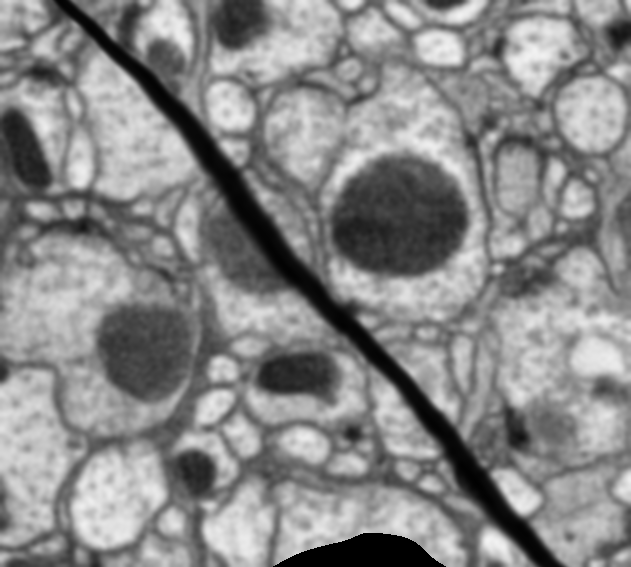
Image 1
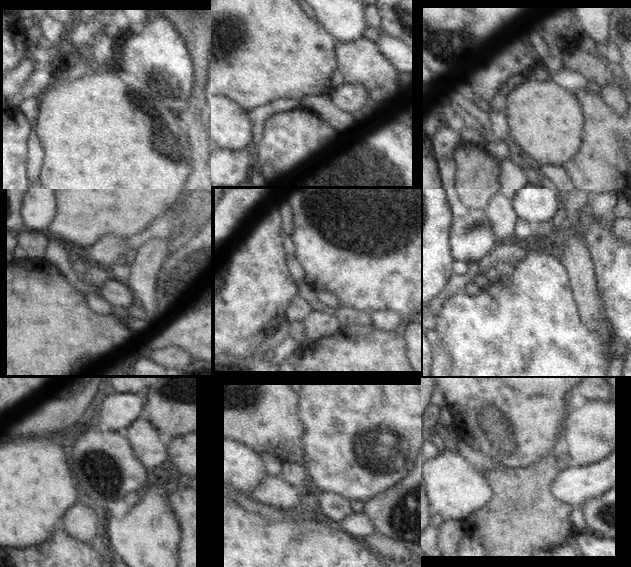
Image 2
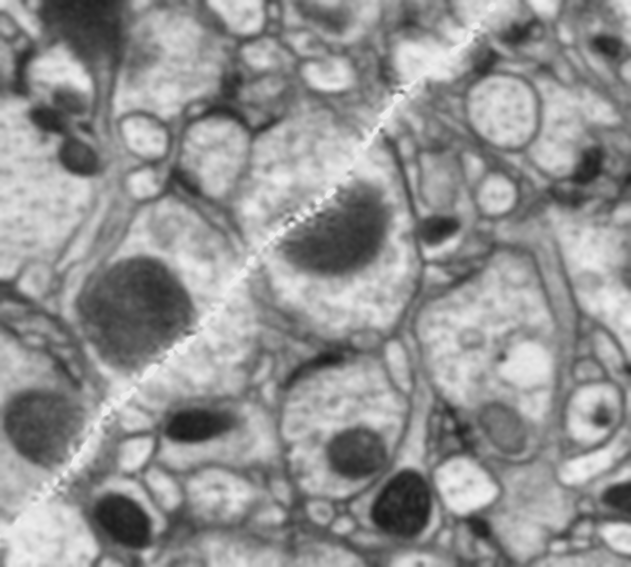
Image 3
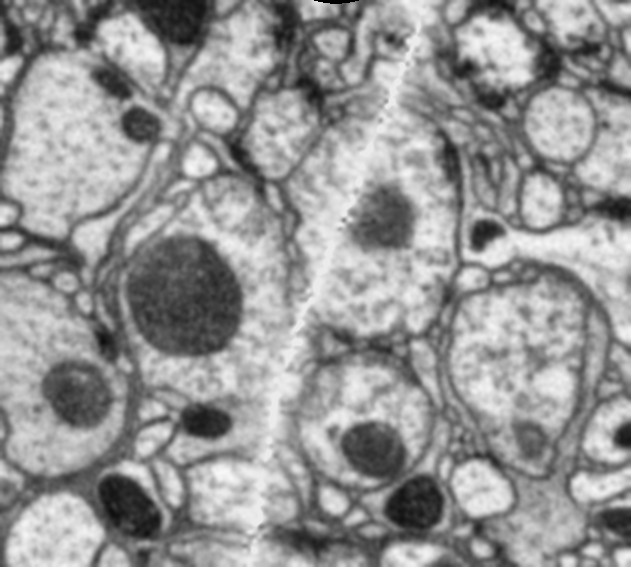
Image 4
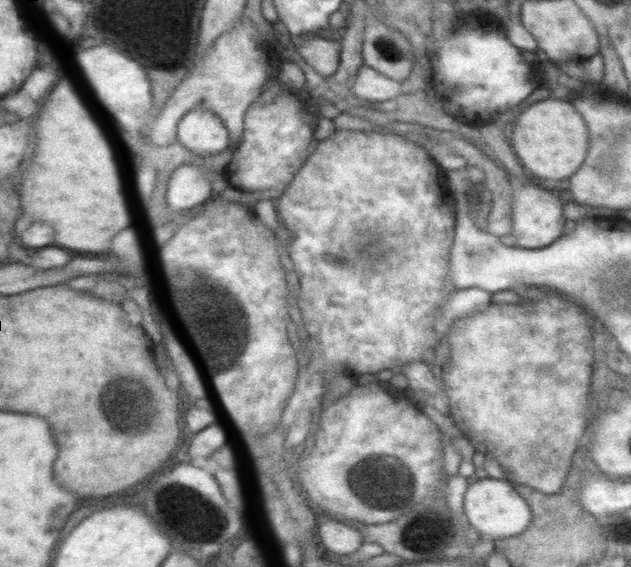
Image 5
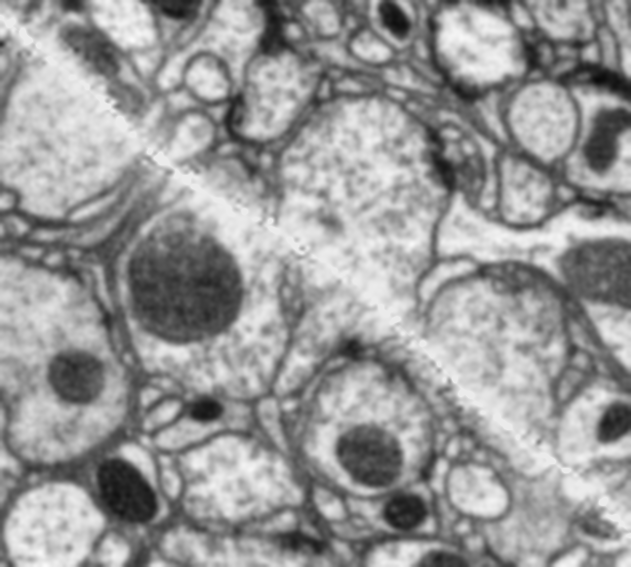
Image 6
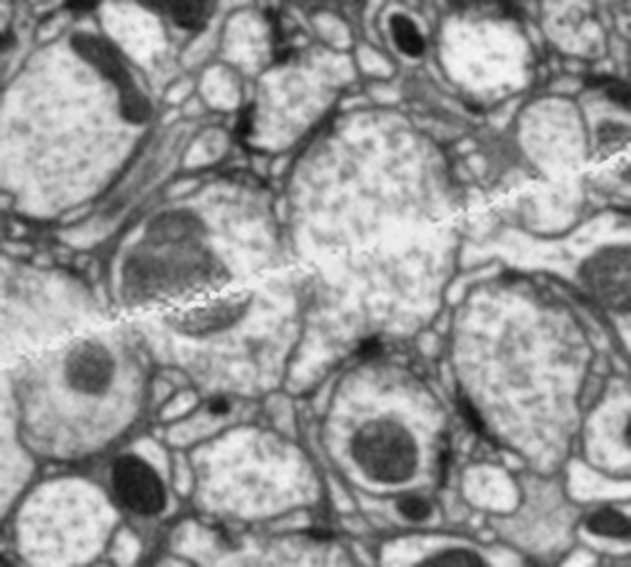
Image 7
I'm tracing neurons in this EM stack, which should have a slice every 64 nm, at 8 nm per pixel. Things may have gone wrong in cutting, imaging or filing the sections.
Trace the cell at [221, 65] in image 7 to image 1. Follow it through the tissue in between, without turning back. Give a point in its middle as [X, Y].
[233, 107]

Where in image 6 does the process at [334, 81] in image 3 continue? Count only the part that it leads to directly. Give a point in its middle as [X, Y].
[367, 45]

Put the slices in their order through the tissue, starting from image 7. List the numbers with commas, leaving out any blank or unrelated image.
7, 6, 5, 4, 3, 2, 1

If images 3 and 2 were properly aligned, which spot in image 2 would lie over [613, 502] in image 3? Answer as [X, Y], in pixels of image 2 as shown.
[602, 519]

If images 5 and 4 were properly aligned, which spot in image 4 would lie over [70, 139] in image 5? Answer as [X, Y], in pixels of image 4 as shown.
[37, 124]

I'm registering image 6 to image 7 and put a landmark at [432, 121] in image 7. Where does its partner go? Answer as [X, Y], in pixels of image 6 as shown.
[420, 106]

